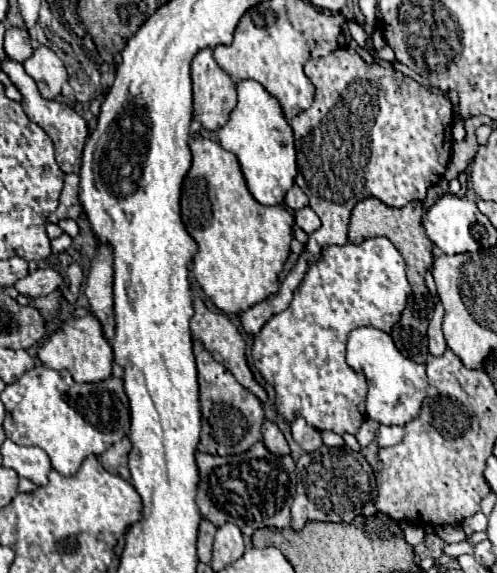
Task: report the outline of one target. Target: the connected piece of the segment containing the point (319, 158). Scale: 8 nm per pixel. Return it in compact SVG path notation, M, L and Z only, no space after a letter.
M338 48L324 58L308 60L304 72L316 86L316 98L308 110L300 112L296 118L290 120L298 158L296 184L310 198L310 208L318 214L322 226L314 234L310 234L306 250L282 282L280 292L240 314L243 331L253 336L260 332L266 320L288 308L294 288L302 282L310 260L316 260L324 246L348 242L350 212L360 200L376 196L384 204L394 208L402 208L412 200L424 200L426 190L438 184L442 174L446 172L452 152L452 102L442 94L434 94L422 88L410 76L404 76L380 64L368 64L358 56L354 48Z

